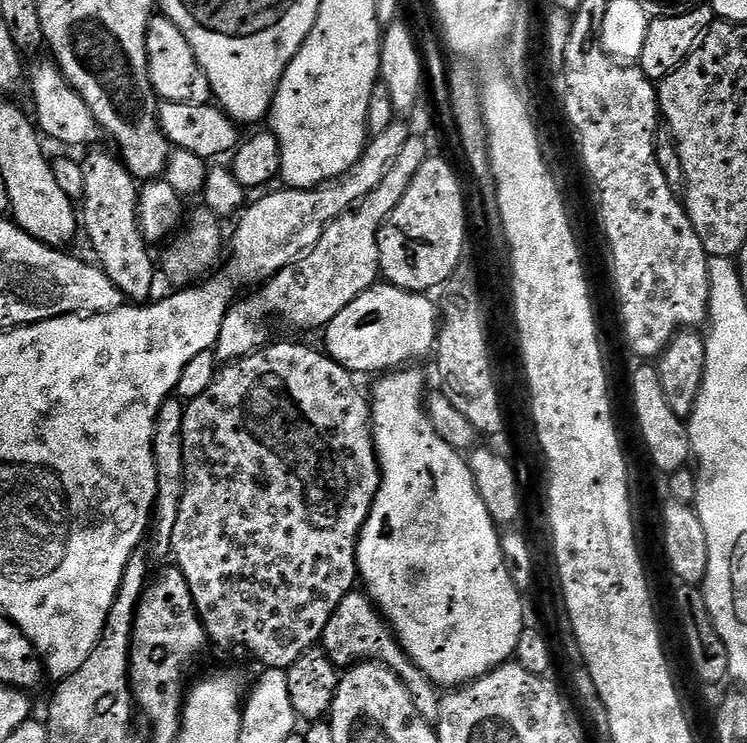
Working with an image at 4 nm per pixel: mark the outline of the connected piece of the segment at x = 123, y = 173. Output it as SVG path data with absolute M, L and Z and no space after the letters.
M92 150L88 157L83 157L80 160L82 166L82 179L86 181L86 190L84 191L84 199L82 201L82 232L88 235L88 240L92 243L92 248L96 251L95 259L98 261L99 267L103 268L104 273L110 278L110 282L114 282L114 286L118 286L118 290L125 296L125 299L130 302L148 302L153 299L152 287L156 284L156 276L158 280L158 268L154 263L154 256L148 253L150 248L149 241L144 239L143 234L140 232L140 193L138 191L138 181L135 176L130 174L130 170L124 164L124 161L117 158L111 151L108 152L94 152L98 150Z

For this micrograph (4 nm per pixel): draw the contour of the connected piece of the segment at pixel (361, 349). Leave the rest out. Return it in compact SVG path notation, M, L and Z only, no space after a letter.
M377 282L367 288L346 310L338 310L334 318L323 329L323 351L334 362L338 362L346 371L359 374L359 372L376 372L383 374L393 370L403 369L413 362L420 362L423 356L431 357L438 343L438 329L442 323L438 304L432 301L433 297L418 292L408 292L405 288L395 288L387 282Z

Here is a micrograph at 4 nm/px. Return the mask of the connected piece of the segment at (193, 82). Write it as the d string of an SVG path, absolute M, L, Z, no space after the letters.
M163 14L153 15L146 34L146 58L152 89L156 91L161 101L170 104L174 102L207 104L213 99L210 82L202 66L198 66L198 58L194 58L194 50L190 50L186 34L182 34L182 30L174 26L170 17Z

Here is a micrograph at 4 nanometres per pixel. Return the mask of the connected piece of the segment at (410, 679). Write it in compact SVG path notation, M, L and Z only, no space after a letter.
M353 590L342 598L342 602L338 602L334 614L330 614L330 622L326 622L324 627L322 647L330 662L340 670L353 667L354 662L375 662L386 666L402 682L402 686L406 686L414 702L414 710L418 710L418 714L422 714L426 721L439 720L442 696L437 685L433 684L430 678L426 678L419 666L404 653L404 647L396 641L387 620L363 591Z

